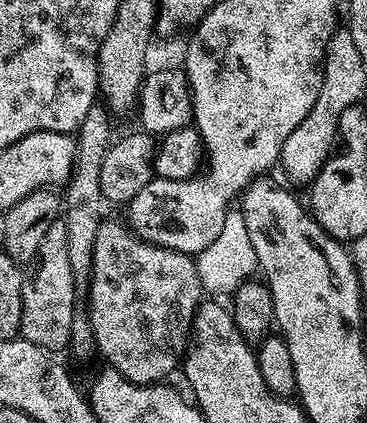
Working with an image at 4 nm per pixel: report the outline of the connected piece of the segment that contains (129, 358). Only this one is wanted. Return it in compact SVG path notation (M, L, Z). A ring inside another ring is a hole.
M109 218L102 219L98 226L98 233L95 234L93 265L91 266L89 291L87 293L87 300L89 300L89 308L87 308L87 315L91 330L93 331L93 338L96 344L96 351L102 352L105 355L104 363L116 370L124 380L129 380L132 384L140 384L148 386L150 384L159 384L168 381L169 375L173 371L178 371L179 365L182 363L183 357L187 351L187 345L191 339L191 329L193 326L193 315L197 312L198 304L203 300L203 289L199 282L197 274L197 261L192 255L184 252L176 252L170 248L166 248L164 244L155 244L148 240L141 239L136 232L130 230L128 227L116 224L115 221Z

